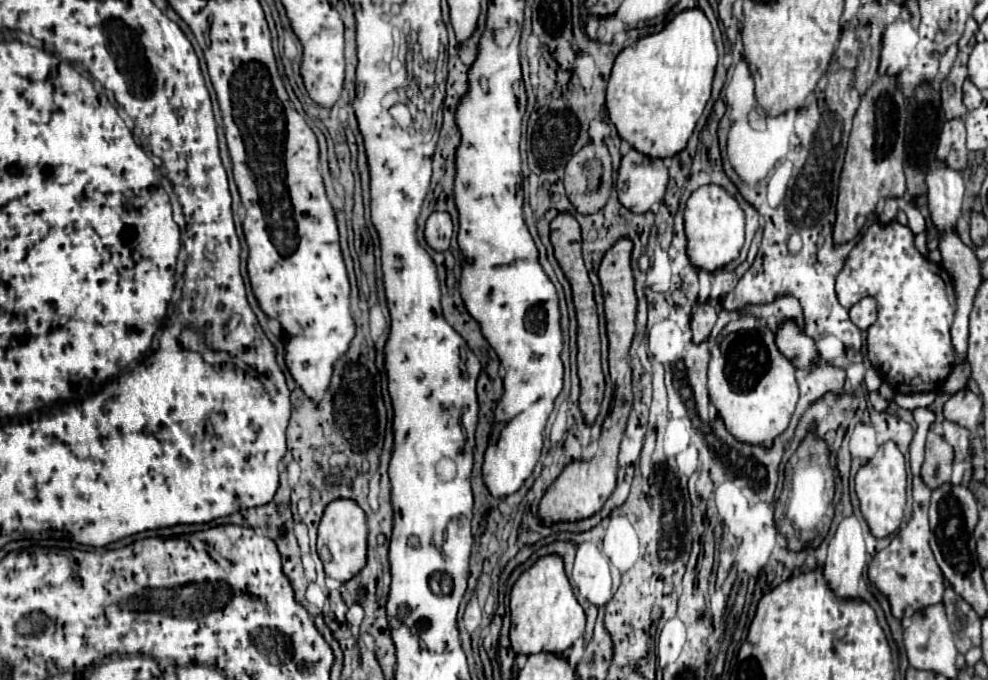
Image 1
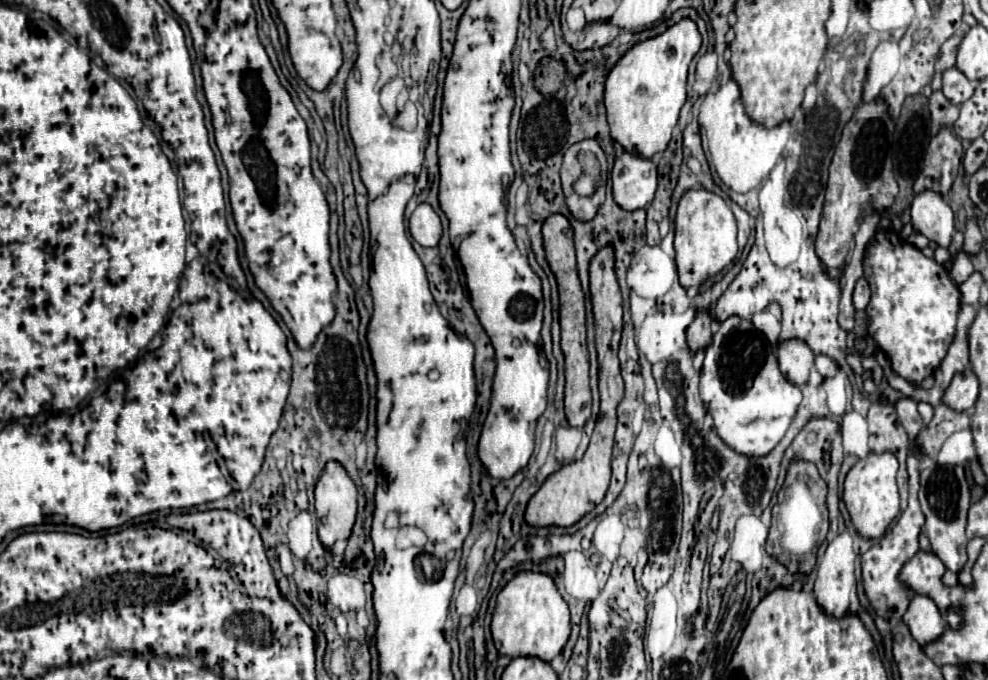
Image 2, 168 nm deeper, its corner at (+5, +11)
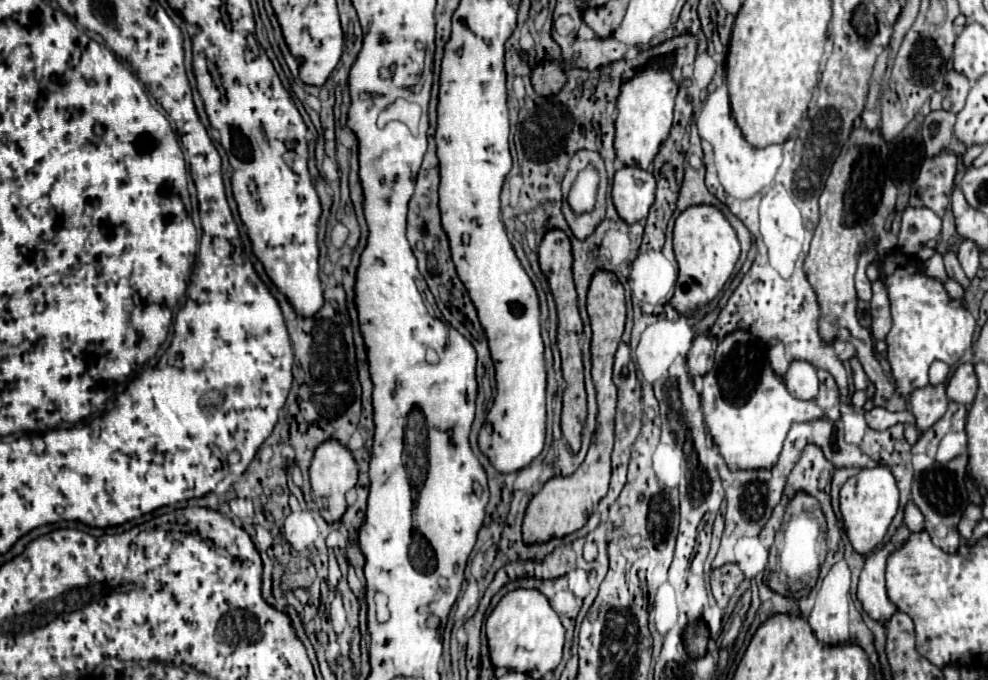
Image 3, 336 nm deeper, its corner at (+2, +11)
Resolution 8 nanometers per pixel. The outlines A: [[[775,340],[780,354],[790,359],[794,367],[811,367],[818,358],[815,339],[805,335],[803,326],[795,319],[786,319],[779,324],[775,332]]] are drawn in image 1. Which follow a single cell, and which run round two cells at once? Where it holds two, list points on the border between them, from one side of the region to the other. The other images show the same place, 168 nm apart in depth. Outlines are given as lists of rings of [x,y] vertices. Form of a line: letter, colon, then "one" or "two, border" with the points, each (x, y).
A: one

